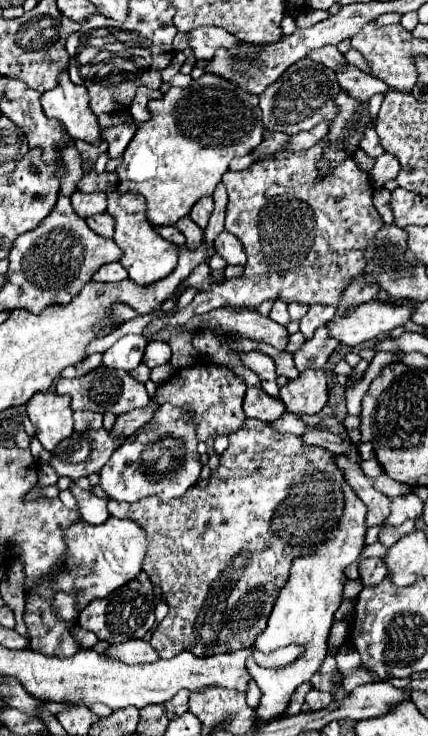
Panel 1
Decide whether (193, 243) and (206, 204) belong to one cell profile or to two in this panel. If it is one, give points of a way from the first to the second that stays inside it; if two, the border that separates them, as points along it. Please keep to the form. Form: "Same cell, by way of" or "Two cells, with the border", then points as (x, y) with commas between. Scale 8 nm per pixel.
Two cells, with the border (189, 215), (204, 230)

